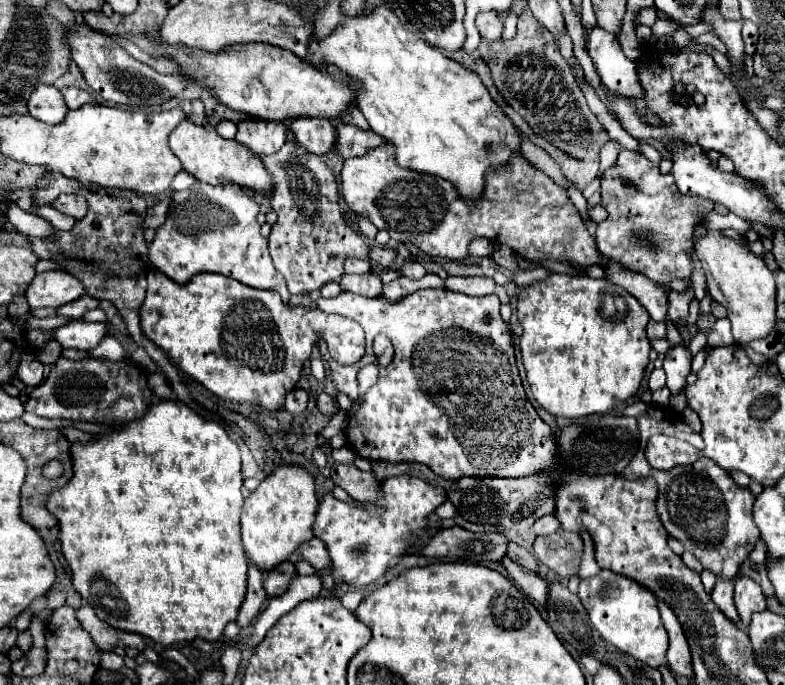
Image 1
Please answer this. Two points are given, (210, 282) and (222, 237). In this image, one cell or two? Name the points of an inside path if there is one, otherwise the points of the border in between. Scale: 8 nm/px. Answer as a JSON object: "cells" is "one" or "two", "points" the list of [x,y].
{"cells":"two","points":[[157,270],[180,285],[187,285],[194,275],[210,272],[233,277],[236,281],[256,289],[265,289]]}

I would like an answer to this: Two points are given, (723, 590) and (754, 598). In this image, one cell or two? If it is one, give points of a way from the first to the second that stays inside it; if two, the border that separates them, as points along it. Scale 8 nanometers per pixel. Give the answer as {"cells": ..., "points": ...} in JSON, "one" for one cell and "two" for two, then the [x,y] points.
{"cells":"two","points":[[735,579],[734,601],[739,615],[740,625]]}

